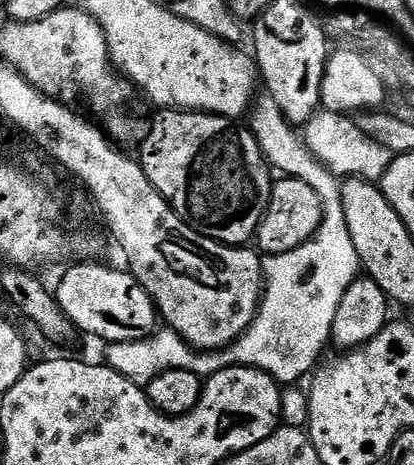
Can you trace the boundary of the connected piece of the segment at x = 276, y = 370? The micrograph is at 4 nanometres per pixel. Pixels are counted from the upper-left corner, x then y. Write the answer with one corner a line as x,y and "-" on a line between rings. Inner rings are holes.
267,93
261,94
255,100
254,106
251,108
250,116
252,115
252,124
250,124
250,130
252,136
256,139
256,143
260,147
260,152
264,154
265,160
269,168
275,169
276,167
280,170
279,174
284,177
291,177
293,179
301,179
306,181
306,185
310,185
310,189
314,189
314,193
318,193
318,201
322,201
322,217
320,218
320,227
317,229
315,235
312,238
308,239
302,245
298,245
298,249
293,251
287,251
281,255
270,255
263,260
262,263
262,294
260,296
260,307
256,311
256,316
251,325
244,331
243,335
232,344
231,347
222,350
222,351
202,351
199,352
196,348
191,347
184,338
182,338
177,331
170,331
167,329
157,329
148,335
144,339
139,339
138,341
122,341
121,343
111,344
107,348
108,350
108,359
106,359
107,366
113,367
118,373
122,373
122,377
126,377
130,381
134,381
139,385
139,387
147,388
147,385
150,381
154,381
154,377
158,377
163,371
189,371
195,375
201,377
207,377
218,373
223,367
231,367
233,365
239,365
241,367
254,367
257,371
266,372
270,378
276,380
277,383
281,385
296,385
301,382
300,378
304,374
307,376
309,374
308,367
315,368
316,363
316,354
323,349
324,346
329,346
330,343
330,332
332,330
332,322
334,321
334,313
338,313
338,305
342,301
342,293
346,293
346,289
350,284
352,284
355,279
361,274
362,268
360,266
360,258
358,257
358,249
354,249
354,241
350,241
350,231
346,229
346,219
345,214
342,213
342,197
340,196
340,184
341,180
332,174
328,168
324,167
323,164
312,155
311,150
308,147
307,142
303,138
301,140
298,136
295,135
293,124
288,122
283,113
278,109
278,105
274,102

